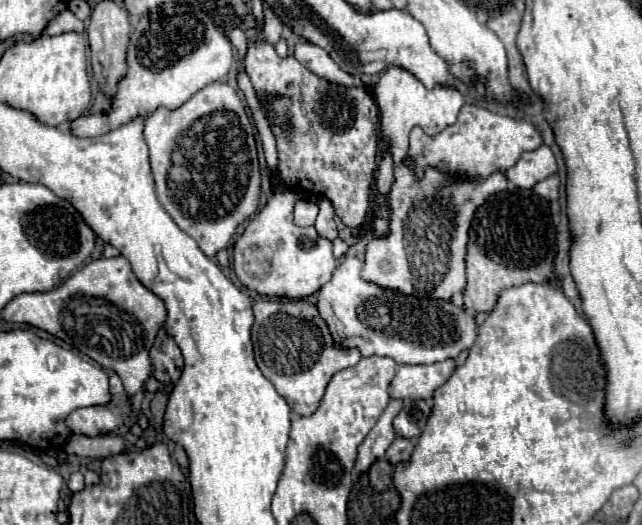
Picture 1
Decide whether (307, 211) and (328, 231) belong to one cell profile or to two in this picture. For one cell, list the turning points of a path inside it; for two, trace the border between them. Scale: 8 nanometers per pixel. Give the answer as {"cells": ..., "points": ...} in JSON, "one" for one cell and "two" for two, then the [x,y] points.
{"cells":"two","points":[[314,227],[314,224],[316,223],[319,214],[319,206],[317,205],[316,200]]}

